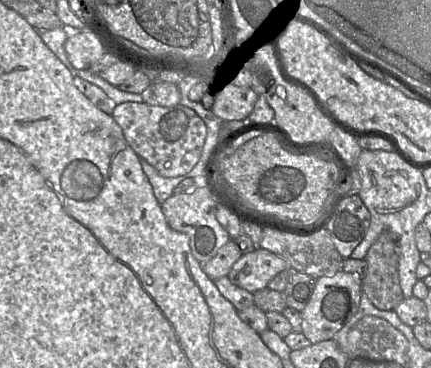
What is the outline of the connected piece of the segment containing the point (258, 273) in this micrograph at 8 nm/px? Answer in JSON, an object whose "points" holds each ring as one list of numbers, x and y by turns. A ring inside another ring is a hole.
{"points":[[259,248,243,254,234,263,227,277,237,287,255,293,266,288,279,272,288,268,284,259,266,249]]}

